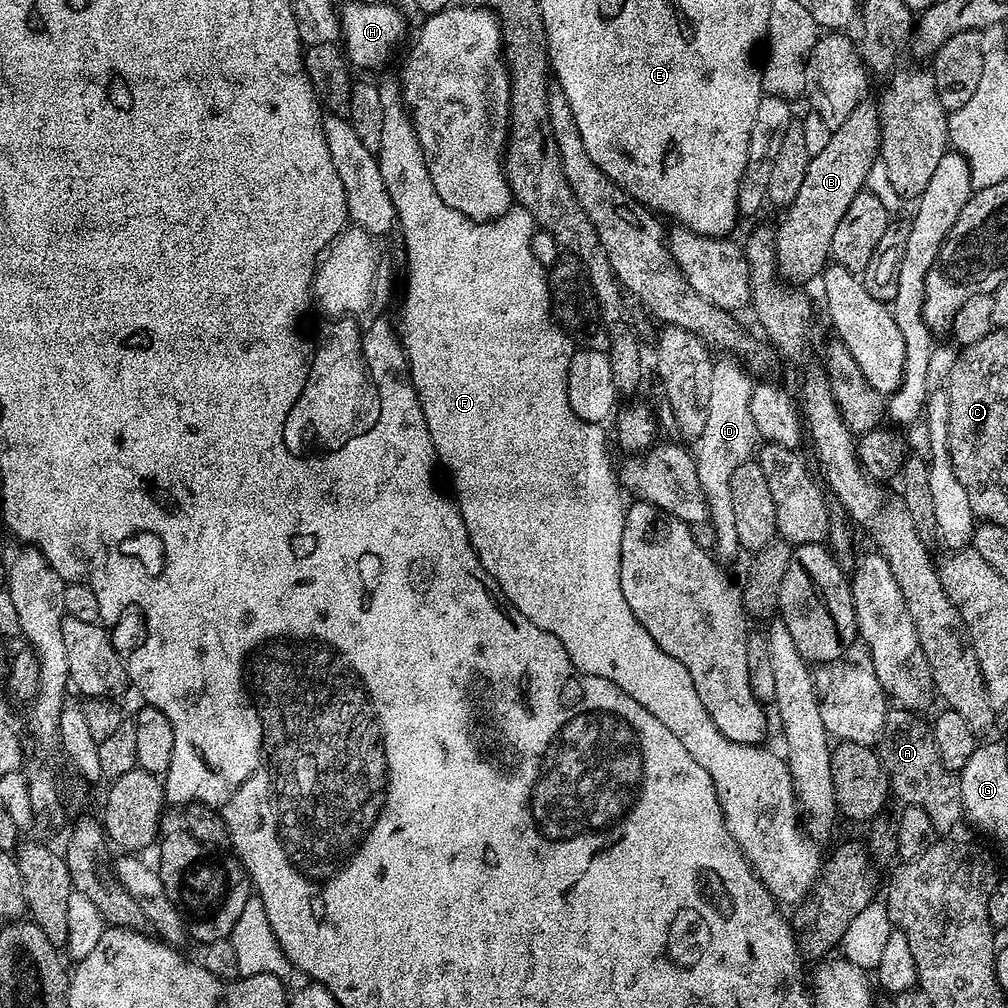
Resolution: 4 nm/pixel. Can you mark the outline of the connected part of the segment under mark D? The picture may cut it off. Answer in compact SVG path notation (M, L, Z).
M720 358L713 363L710 378L710 406L706 406L706 430L702 430L698 443L694 448L698 482L702 482L702 490L706 494L708 503L708 520L714 526L717 541L735 542L738 530L734 527L734 505L730 499L730 478L734 470L742 466L742 462L753 459L758 448L758 437L754 426L754 417L750 414L750 396L754 387L754 376L743 363L736 360Z

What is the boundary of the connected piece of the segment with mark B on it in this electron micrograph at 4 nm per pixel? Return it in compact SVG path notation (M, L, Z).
M865 102L856 107L854 114L850 114L850 118L842 122L842 126L832 129L830 142L818 154L812 156L810 166L806 166L806 179L802 181L794 202L786 205L785 212L788 213L785 214L780 229L775 229L776 271L787 283L793 286L808 286L804 284L810 283L815 276L817 279L828 267L832 255L834 230L838 227L838 222L842 222L842 217L846 215L850 202L854 202L859 192L865 191L870 170L879 159L880 110L875 103Z

